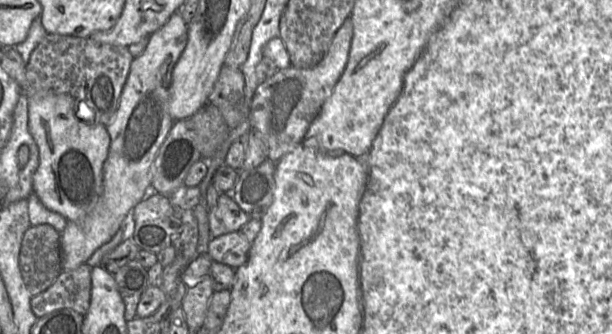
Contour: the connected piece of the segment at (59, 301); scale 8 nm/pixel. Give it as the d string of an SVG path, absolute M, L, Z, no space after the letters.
M82 264L75 270L62 270L43 292L32 296L31 309L37 318L60 309L72 309L86 315L91 298L91 270Z

